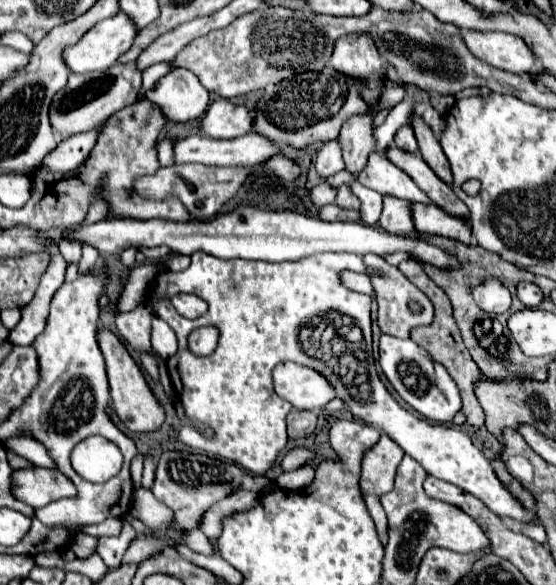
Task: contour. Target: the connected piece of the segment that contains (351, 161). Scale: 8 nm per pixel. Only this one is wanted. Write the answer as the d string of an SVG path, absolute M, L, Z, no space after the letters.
M374 113L350 117L342 125L342 131L338 135L338 143L342 147L342 159L346 163L346 171L350 171L352 175L358 175L366 167L368 153L374 147L370 119L374 119Z

